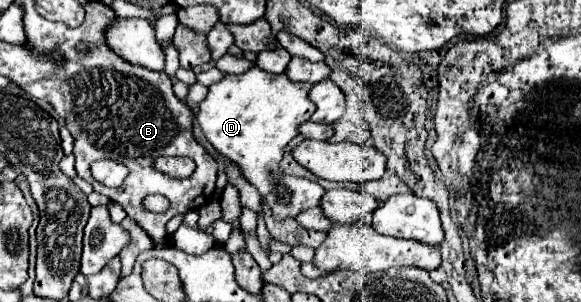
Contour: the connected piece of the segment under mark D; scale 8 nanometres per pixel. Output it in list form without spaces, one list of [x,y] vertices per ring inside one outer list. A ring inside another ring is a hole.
[[[252,66],[244,74],[228,74],[212,84],[196,114],[208,142],[242,168],[244,178],[260,192],[276,220],[296,218],[300,212],[318,206],[324,194],[324,188],[316,182],[280,174],[280,142],[290,142],[298,134],[298,126],[308,122],[314,112],[308,98],[310,88],[308,82],[292,82],[286,74],[268,74]]]

